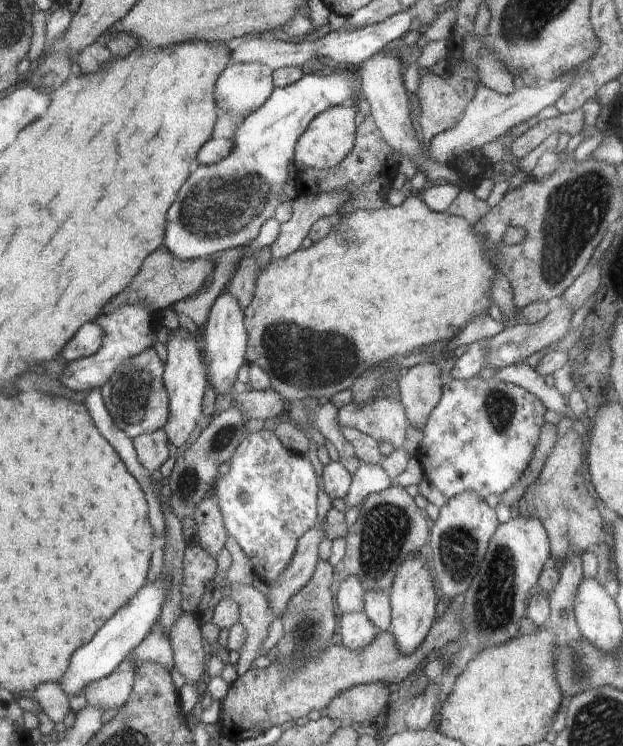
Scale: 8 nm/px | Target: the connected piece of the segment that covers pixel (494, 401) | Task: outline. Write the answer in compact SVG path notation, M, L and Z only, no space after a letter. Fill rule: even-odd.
M478 375L470 379L448 380L441 390L442 395L440 401L432 410L427 424L424 426L424 440L422 440L422 444L420 444L420 447L417 449L417 453L414 455L422 466L424 478L432 484L432 487L435 487L448 499L463 493L473 493L480 499L484 500L489 496L501 496L519 481L521 475L528 468L535 447L539 441L542 427L545 425L544 416L546 412L548 412L547 409L542 405L542 402L534 396L534 394L531 394L523 387L514 385L513 383L501 382L500 380L492 378L484 380L484 378L480 378Z

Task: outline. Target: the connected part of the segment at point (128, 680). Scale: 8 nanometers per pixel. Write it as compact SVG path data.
M132 655L120 664L115 673L89 685L84 690L88 703L100 711L126 706L131 698L139 664Z

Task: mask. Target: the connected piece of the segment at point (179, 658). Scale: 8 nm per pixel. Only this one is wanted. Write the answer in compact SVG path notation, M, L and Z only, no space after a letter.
M181 613L169 633L175 668L185 682L198 683L207 668L209 648L201 634L200 624L189 613Z

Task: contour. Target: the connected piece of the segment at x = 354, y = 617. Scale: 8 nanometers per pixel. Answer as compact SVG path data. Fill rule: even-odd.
M363 612L341 615L338 619L337 643L347 650L363 650L380 632Z

